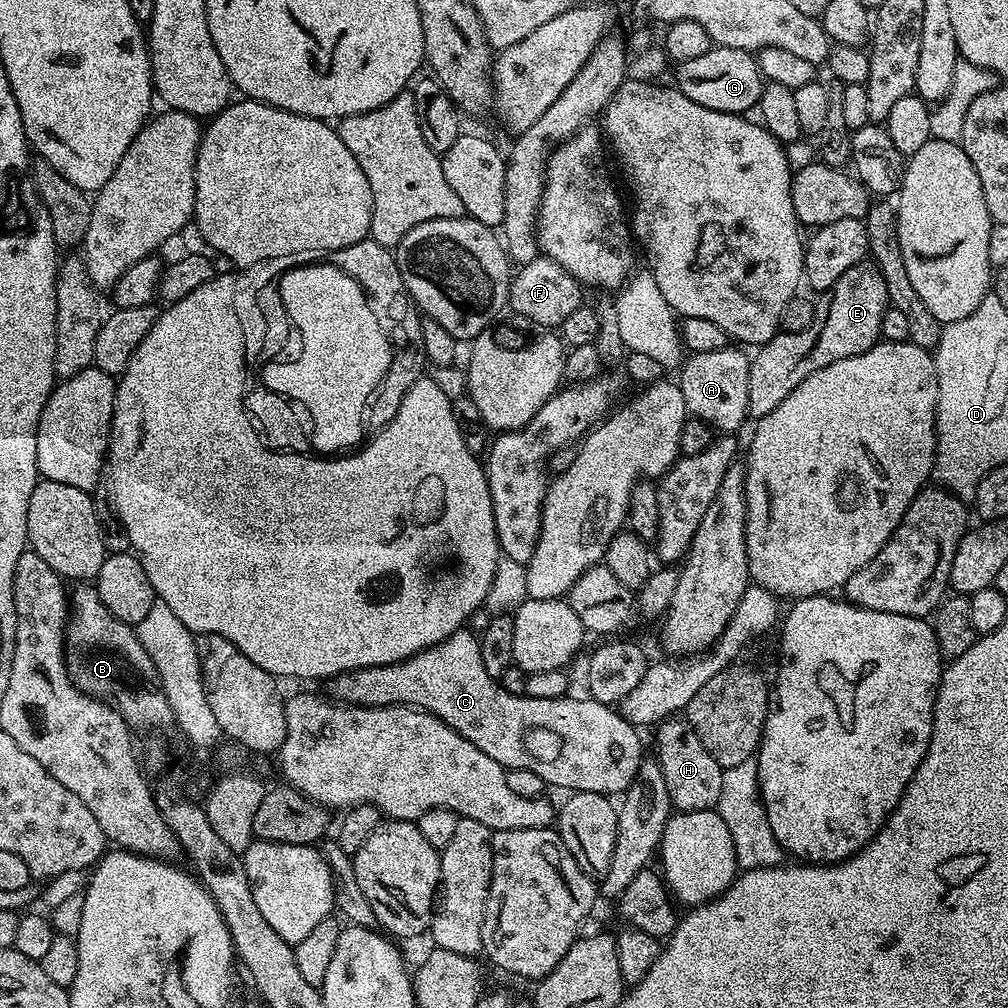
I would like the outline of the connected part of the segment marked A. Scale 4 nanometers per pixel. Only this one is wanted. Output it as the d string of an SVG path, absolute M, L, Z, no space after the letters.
M729 346L689 355L678 372L682 398L686 398L689 413L695 419L705 420L709 428L720 434L739 433L738 430L743 426L744 420L749 419L746 382L750 356L749 353L739 352L744 350L735 347Z

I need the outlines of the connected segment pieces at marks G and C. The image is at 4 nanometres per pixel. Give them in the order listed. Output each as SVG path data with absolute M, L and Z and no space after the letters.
M714 46L702 54L702 58L690 58L690 62L682 62L675 70L675 87L686 94L686 98L698 102L698 106L719 112L745 114L751 107L759 105L760 92L765 85L755 55L737 48Z
M467 627L459 628L454 634L450 634L450 638L393 664L359 668L333 676L330 681L331 699L342 704L358 704L361 708L391 704L421 708L423 712L434 714L439 720L446 722L446 726L462 734L466 742L478 746L482 754L490 754L490 758L494 758L494 762L498 762L506 770L534 770L534 774L538 774L545 785L568 788L564 790L569 793L624 793L636 777L642 759L637 725L631 724L615 707L591 698L575 700L572 694L552 698L510 694L500 687L497 677L486 674L486 666L482 666L480 657L480 637L475 631L468 631Z

